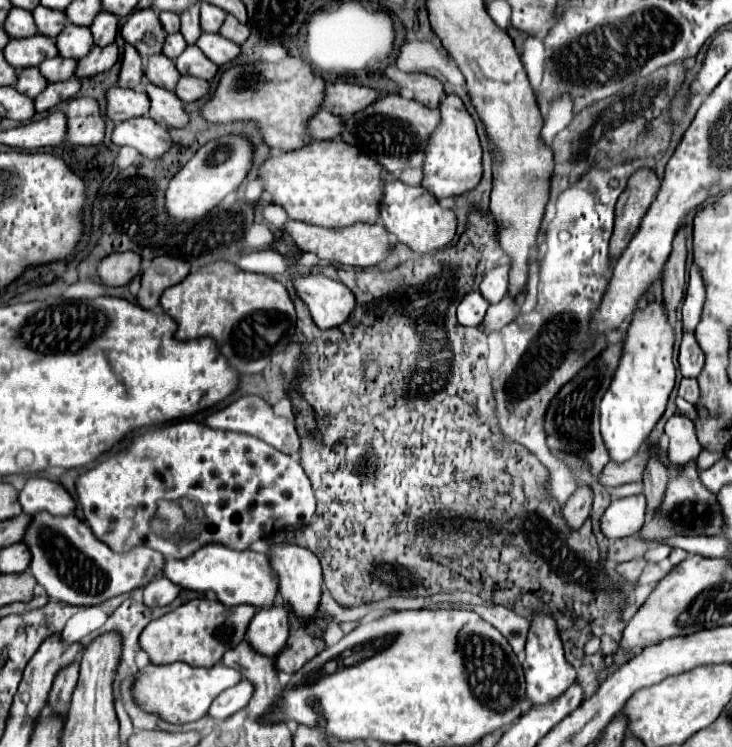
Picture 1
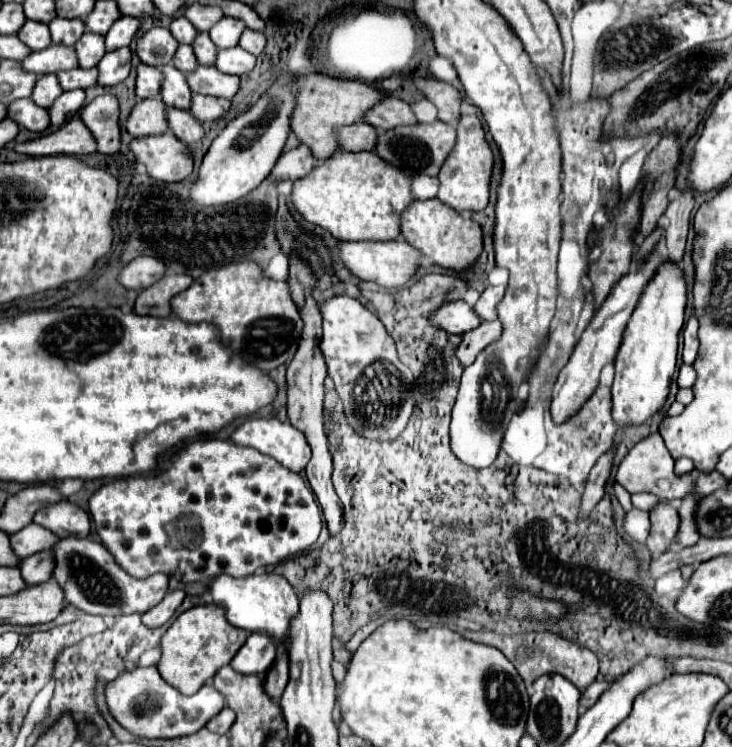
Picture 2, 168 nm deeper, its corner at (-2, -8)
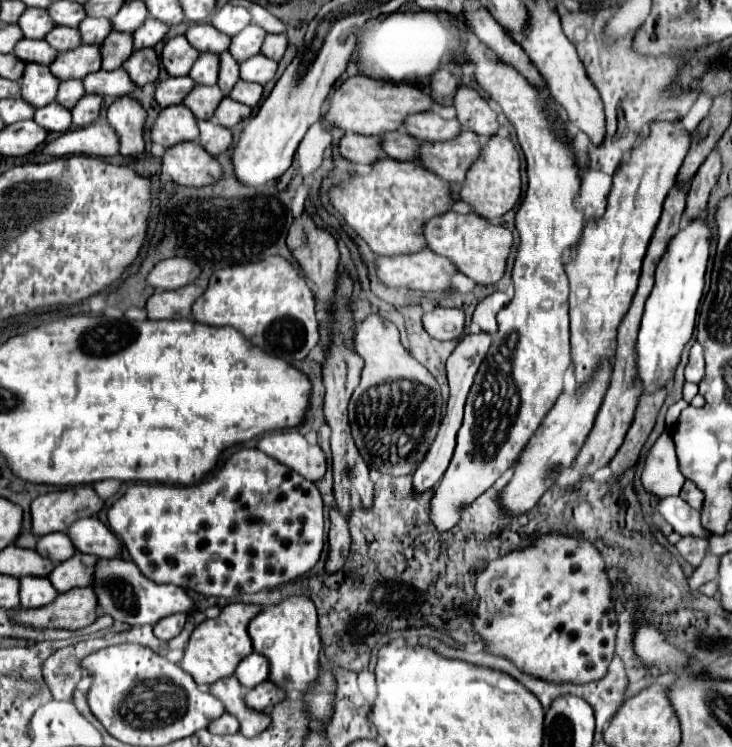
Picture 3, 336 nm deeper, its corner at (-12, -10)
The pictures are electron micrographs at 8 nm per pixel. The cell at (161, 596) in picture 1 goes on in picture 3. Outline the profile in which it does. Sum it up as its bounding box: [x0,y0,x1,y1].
[154,614,186,640]

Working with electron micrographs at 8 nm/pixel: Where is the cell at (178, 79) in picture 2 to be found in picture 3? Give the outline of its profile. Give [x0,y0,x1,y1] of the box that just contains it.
[184,86,224,120]

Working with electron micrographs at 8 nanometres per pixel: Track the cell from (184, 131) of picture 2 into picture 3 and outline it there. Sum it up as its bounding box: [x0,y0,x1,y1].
[198,120,232,156]

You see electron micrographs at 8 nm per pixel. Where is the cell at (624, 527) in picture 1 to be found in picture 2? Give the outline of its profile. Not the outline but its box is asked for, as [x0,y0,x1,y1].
[624,510,650,542]

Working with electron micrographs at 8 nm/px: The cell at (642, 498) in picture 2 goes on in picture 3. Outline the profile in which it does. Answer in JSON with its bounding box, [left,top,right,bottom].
[658,498,712,538]

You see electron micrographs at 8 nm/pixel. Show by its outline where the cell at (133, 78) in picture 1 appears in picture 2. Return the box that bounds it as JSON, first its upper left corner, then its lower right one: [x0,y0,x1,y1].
[136,64,162,100]

